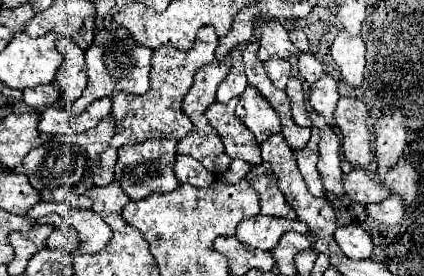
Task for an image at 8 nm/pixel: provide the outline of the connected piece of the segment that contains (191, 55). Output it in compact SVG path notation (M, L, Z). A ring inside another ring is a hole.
M205 25L197 31L195 45L189 51L177 51L177 49L171 49L171 47L155 49L153 55L151 55L151 71L149 71L151 85L149 85L149 91L145 95L139 95L139 97L123 93L123 91L111 95L113 117L115 117L115 123L117 123L115 135L111 139L111 147L119 149L123 145L143 143L143 141L155 139L155 137L167 137L167 139L181 141L185 135L189 135L191 129L193 129L193 123L183 113L181 103L183 103L183 97L187 95L191 83L193 83L195 71L215 59L217 41L219 41L219 37L217 37L215 29L211 29L211 25Z

